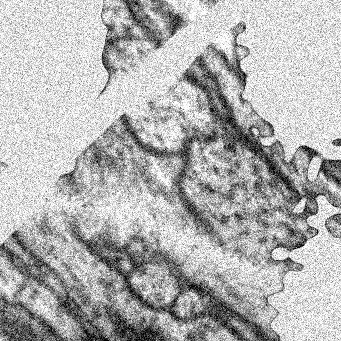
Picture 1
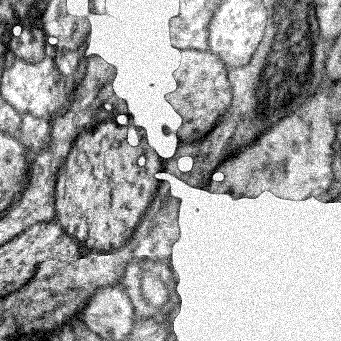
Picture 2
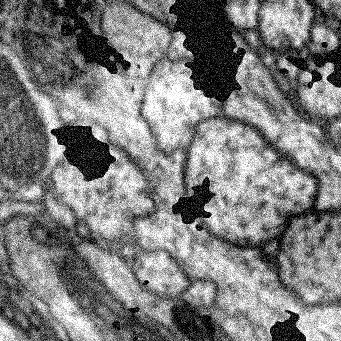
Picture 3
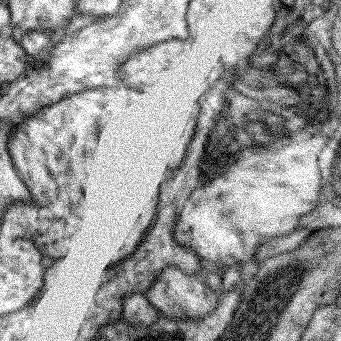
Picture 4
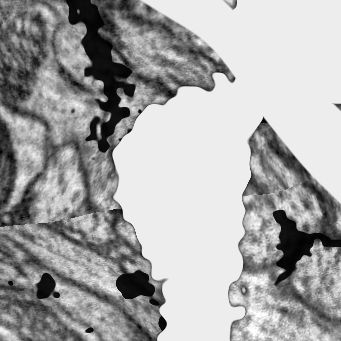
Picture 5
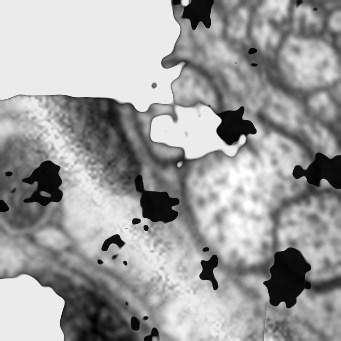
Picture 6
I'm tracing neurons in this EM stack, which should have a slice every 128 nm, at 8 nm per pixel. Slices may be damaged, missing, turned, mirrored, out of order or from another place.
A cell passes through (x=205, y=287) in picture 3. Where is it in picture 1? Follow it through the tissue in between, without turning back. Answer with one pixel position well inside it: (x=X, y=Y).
(x=188, y=304)

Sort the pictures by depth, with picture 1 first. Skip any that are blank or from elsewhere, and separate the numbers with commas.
1, 5, 3, 4, 6, 2

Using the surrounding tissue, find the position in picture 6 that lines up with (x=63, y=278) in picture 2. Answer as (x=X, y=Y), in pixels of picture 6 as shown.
(x=252, y=306)

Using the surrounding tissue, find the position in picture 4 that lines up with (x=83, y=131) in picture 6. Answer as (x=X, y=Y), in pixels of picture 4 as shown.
(x=253, y=139)

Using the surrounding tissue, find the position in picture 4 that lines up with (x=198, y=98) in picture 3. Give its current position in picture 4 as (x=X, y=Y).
(x=154, y=74)

